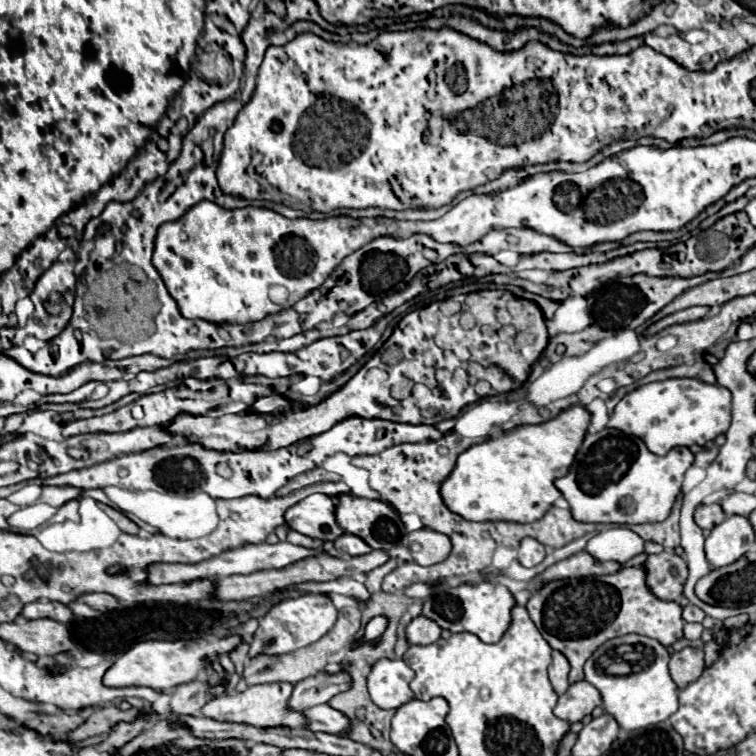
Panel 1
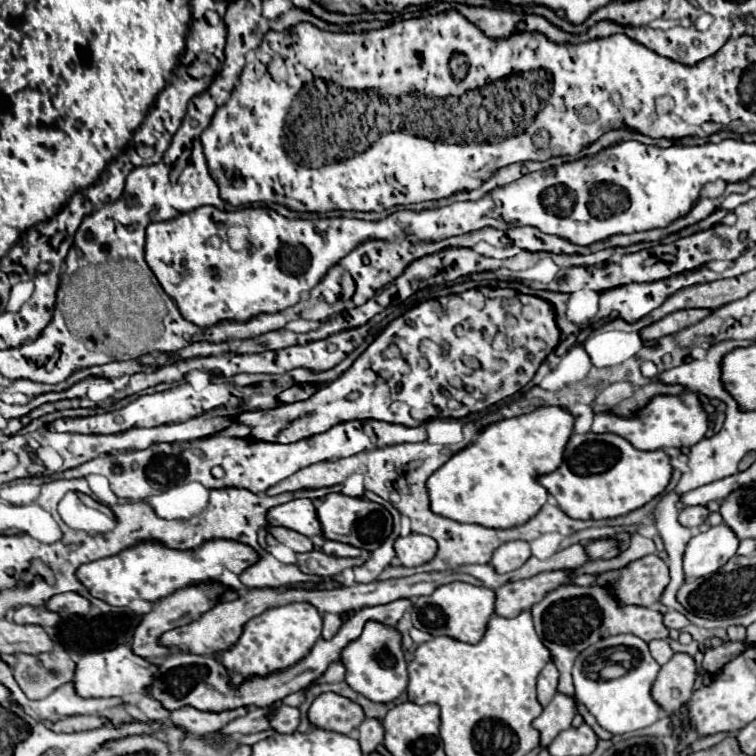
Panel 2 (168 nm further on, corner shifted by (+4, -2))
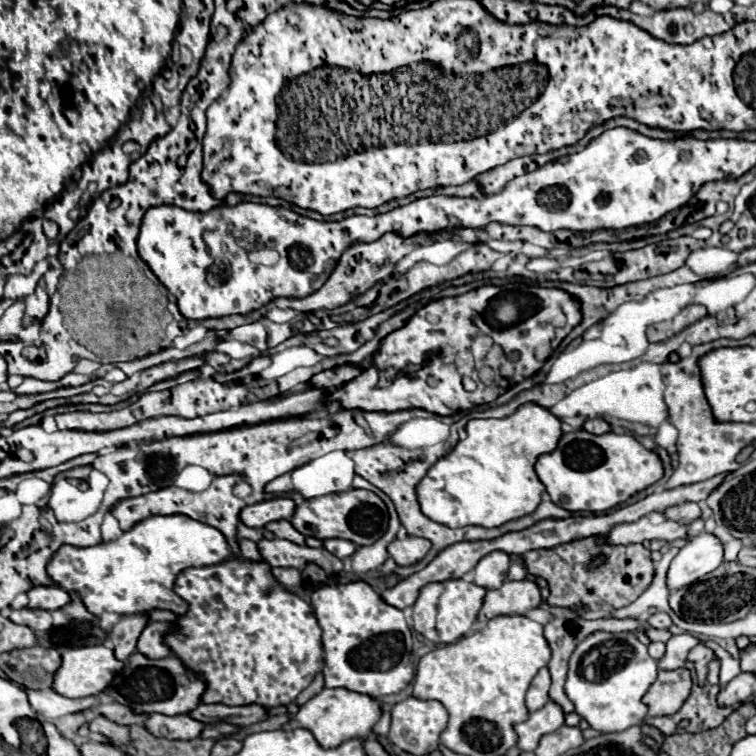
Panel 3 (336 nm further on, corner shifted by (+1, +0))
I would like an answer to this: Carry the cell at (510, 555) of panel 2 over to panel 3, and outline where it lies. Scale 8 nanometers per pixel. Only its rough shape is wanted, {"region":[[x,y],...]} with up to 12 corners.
{"region":[[490,552],[474,566],[472,582],[496,590],[510,556]]}

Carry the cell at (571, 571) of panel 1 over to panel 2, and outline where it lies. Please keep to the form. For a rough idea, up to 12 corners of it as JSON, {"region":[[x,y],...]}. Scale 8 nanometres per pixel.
{"region":[[551,570],[495,590],[495,614],[513,618],[567,584]]}

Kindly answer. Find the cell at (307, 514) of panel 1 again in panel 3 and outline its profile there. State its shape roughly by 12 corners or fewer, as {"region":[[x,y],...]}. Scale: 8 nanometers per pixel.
{"region":[[272,498],[242,508],[240,520],[264,528],[290,520],[294,502]]}

